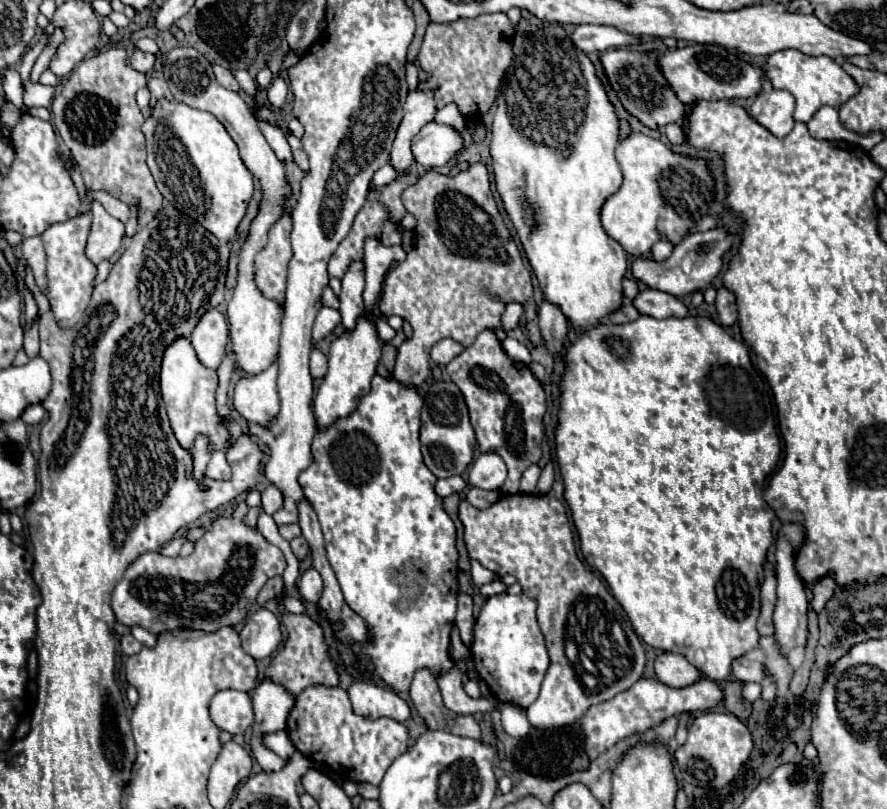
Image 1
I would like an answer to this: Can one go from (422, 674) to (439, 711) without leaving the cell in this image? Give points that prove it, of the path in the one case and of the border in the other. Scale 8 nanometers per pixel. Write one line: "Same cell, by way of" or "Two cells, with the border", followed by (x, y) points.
Same cell, by way of (420, 677), (420, 688)

